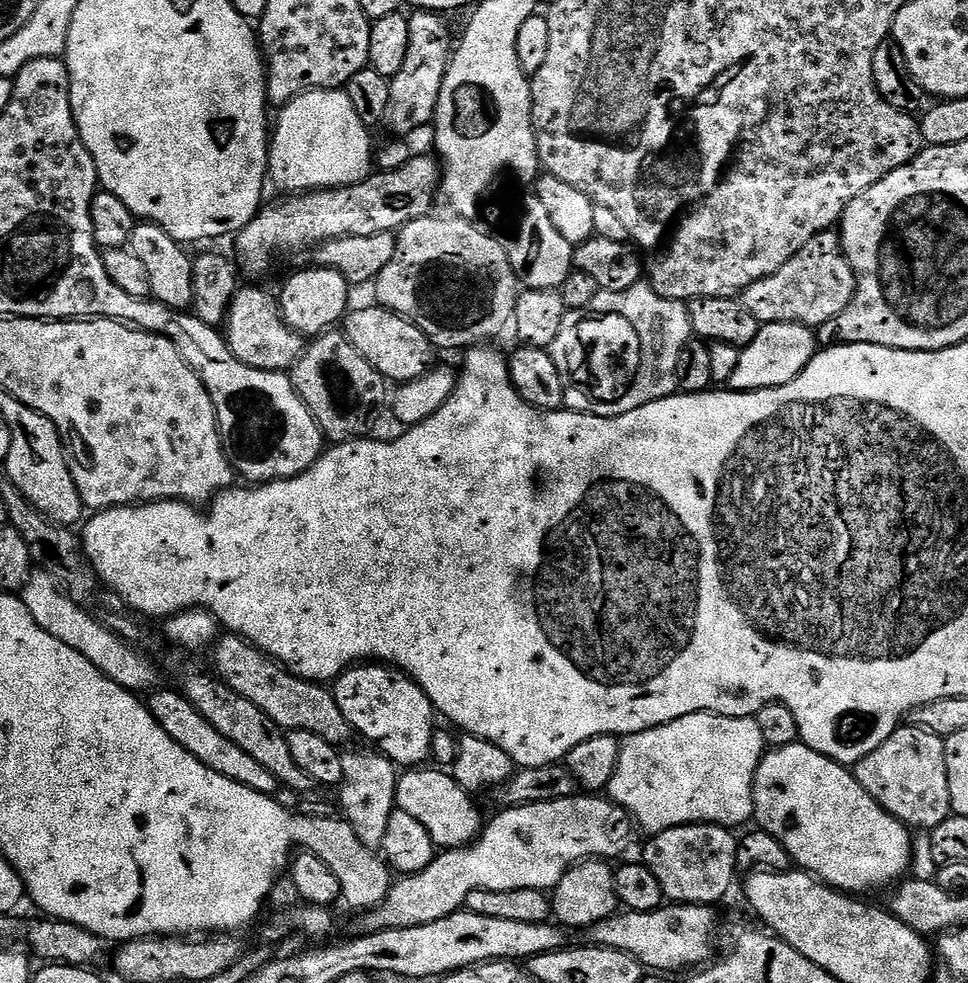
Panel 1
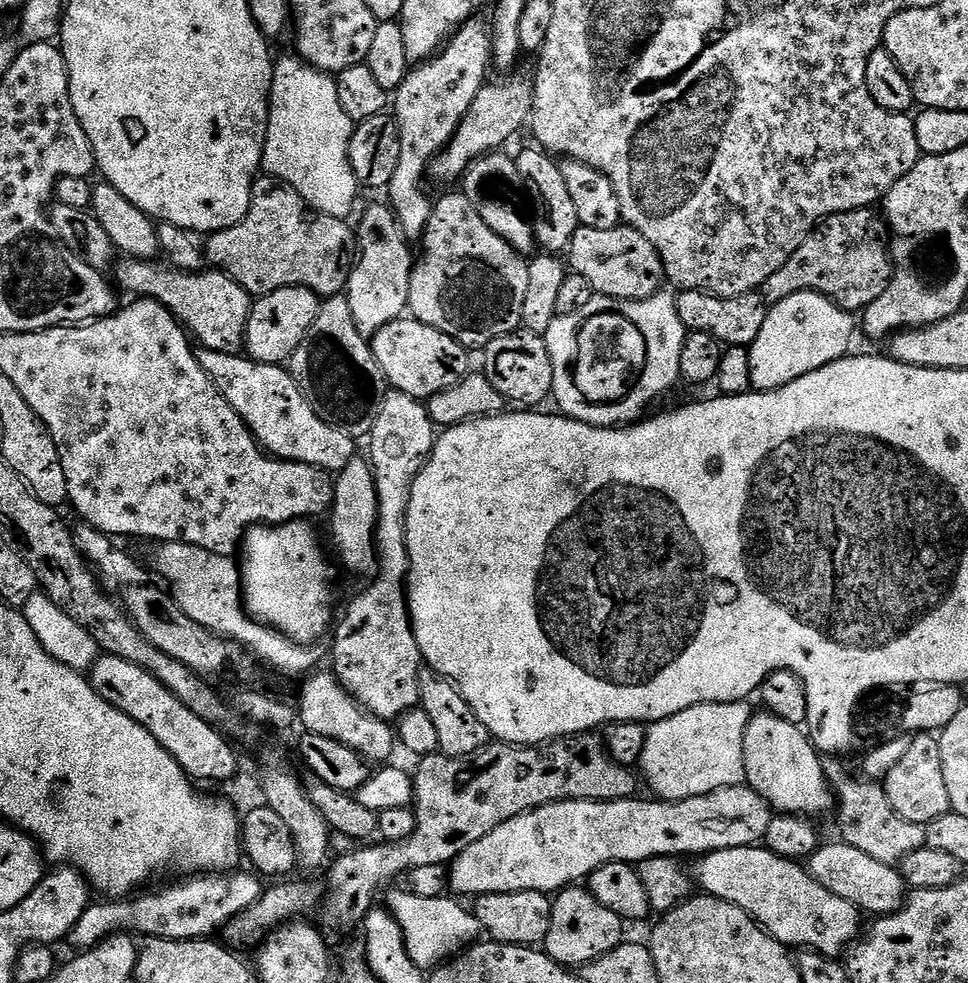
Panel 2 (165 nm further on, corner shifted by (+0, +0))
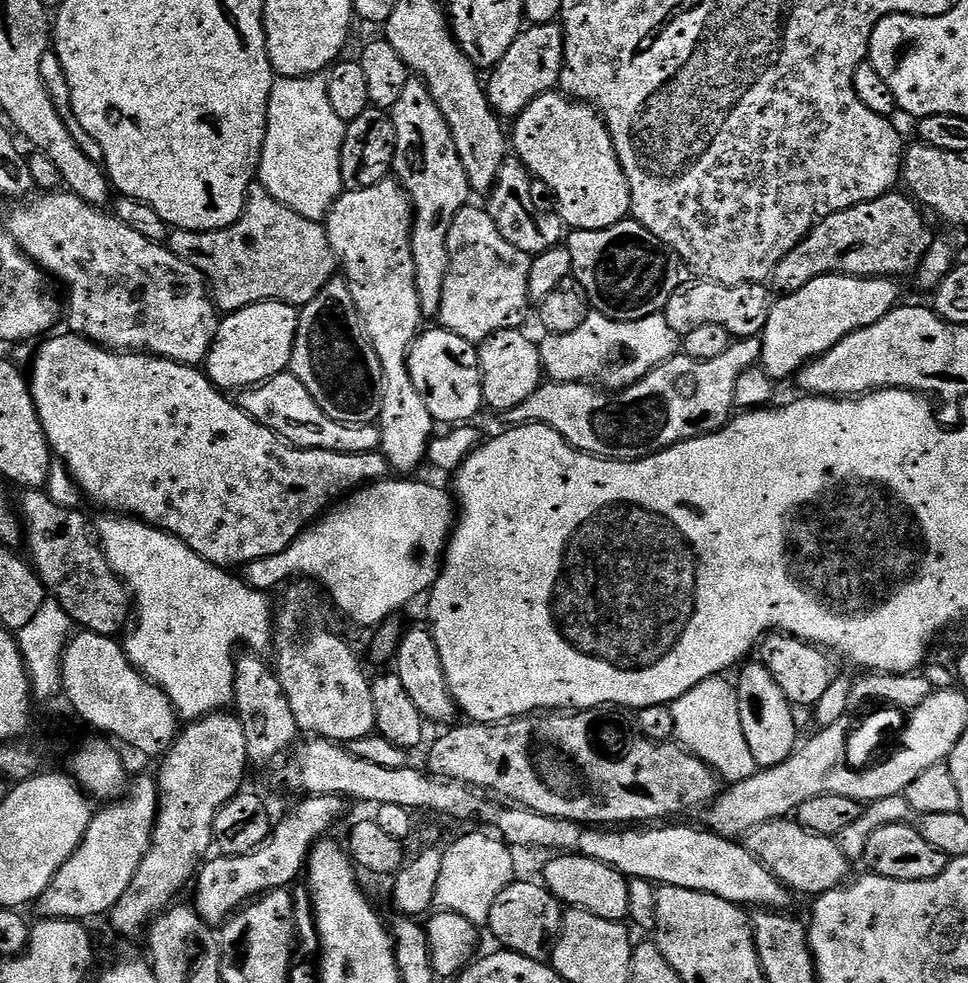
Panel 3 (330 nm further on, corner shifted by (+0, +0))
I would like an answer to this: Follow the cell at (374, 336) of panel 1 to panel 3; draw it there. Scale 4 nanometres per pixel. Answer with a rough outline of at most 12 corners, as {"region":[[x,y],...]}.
{"region":[[421,331],[408,374],[437,425],[485,407],[477,345]]}

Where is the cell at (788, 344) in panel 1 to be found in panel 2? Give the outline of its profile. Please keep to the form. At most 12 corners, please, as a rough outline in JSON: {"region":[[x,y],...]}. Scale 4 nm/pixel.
{"region":[[817,292],[771,305],[748,348],[758,392],[849,355],[853,313]]}

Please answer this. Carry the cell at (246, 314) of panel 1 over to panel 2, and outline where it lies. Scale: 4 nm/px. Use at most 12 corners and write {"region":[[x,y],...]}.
{"region":[[121,259],[121,293],[157,300],[200,348],[244,348],[254,300],[224,272]]}

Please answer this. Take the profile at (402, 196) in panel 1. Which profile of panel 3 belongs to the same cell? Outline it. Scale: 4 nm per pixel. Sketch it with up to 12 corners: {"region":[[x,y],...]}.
{"region":[[525,27],[486,80],[515,118],[560,83],[564,29]]}

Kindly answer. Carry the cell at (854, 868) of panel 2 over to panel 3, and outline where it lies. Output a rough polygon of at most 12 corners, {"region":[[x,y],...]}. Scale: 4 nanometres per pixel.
{"region":[[795,819],[771,820],[746,837],[793,893],[809,898],[849,879],[831,836]]}

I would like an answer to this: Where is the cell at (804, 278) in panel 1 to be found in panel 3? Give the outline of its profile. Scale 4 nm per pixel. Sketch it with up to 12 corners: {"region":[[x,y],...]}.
{"region":[[911,195],[842,210],[772,271],[823,276],[915,273],[934,236]]}

